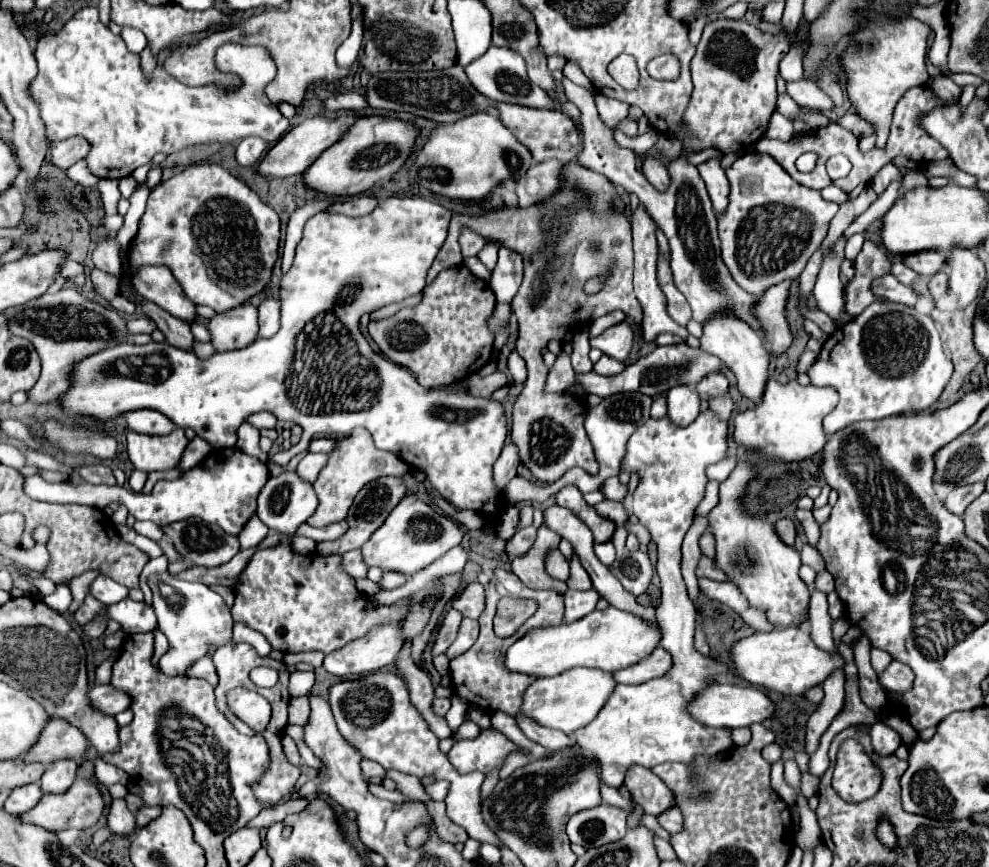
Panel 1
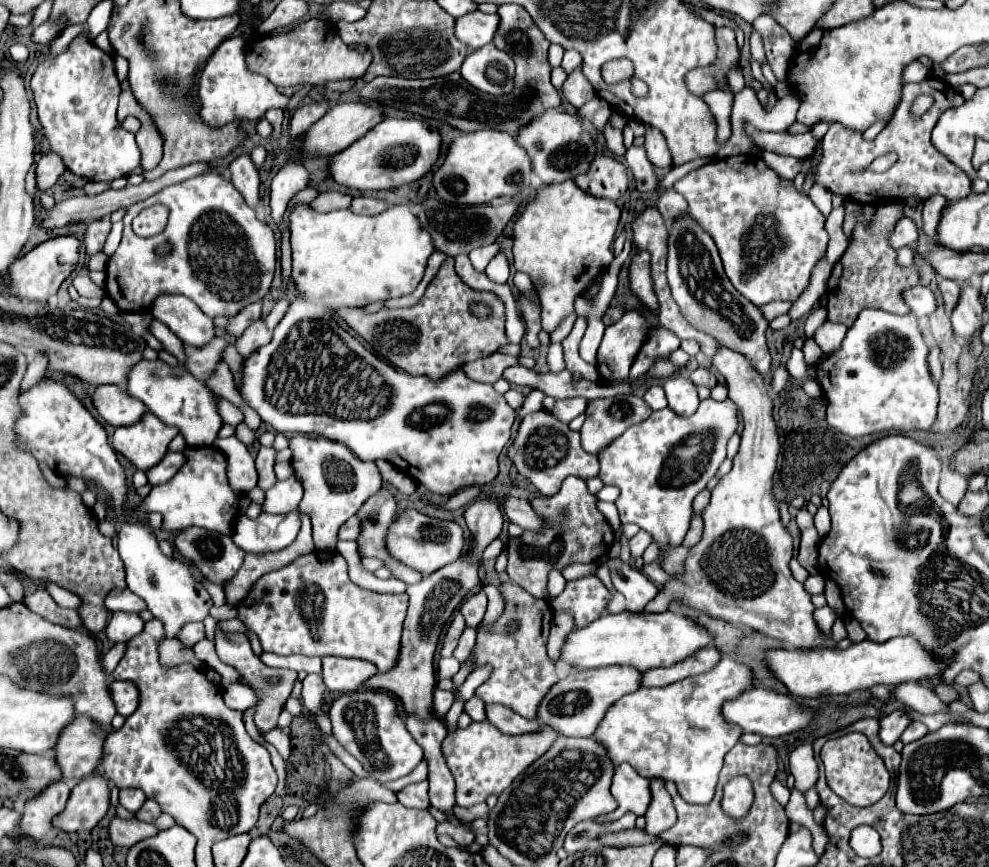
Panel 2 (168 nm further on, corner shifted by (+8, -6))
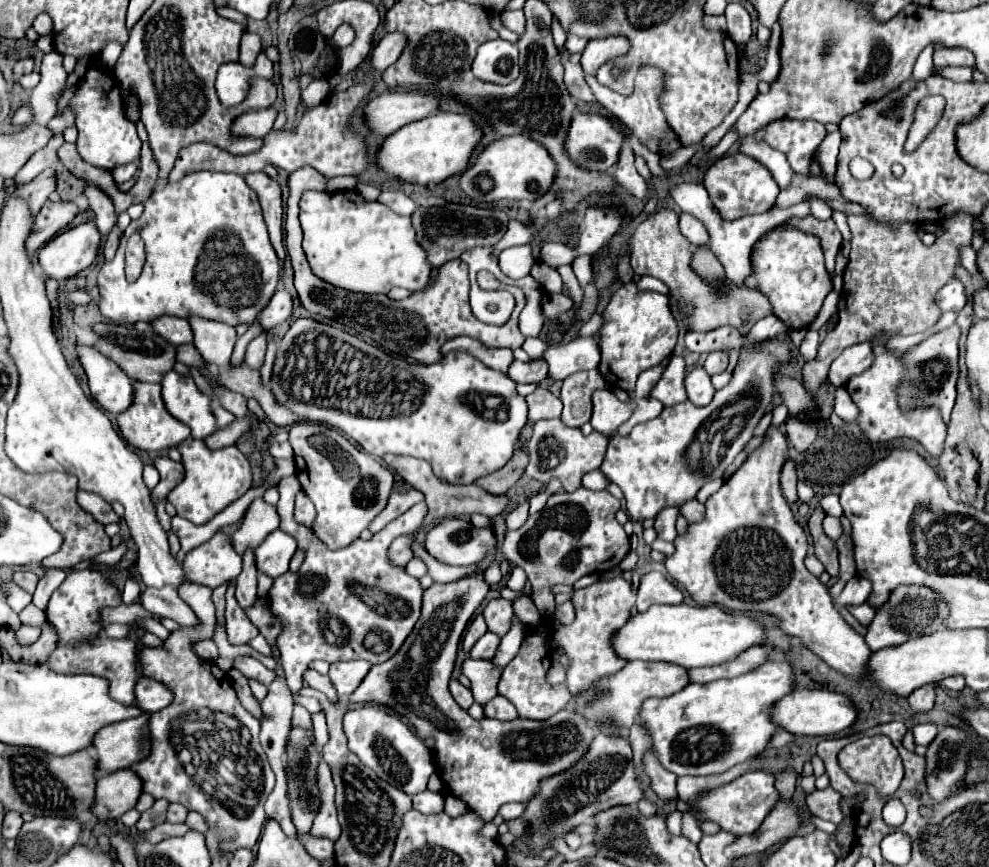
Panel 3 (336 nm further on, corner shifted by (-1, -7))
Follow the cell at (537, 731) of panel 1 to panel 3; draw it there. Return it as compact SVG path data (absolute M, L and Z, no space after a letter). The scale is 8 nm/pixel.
M500 694L484 704L484 716L486 718L496 718L496 720L514 720L514 718L518 718L514 704L510 704L510 700L506 700Z

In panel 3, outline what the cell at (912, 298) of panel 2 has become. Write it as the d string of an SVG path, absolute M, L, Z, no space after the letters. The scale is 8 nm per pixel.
M952 280L950 284L946 284L946 288L942 288L942 292L938 292L938 306L942 308L942 312L948 310L962 310L968 302L966 296L966 288L960 280Z

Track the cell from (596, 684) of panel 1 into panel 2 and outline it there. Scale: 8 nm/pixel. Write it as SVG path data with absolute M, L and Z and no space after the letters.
M625 665L571 671L565 679L557 681L547 691L547 695L539 703L537 721L565 737L591 737L597 723L603 719L605 711L623 695L637 691L639 681L641 681L641 673L637 669L625 667Z

